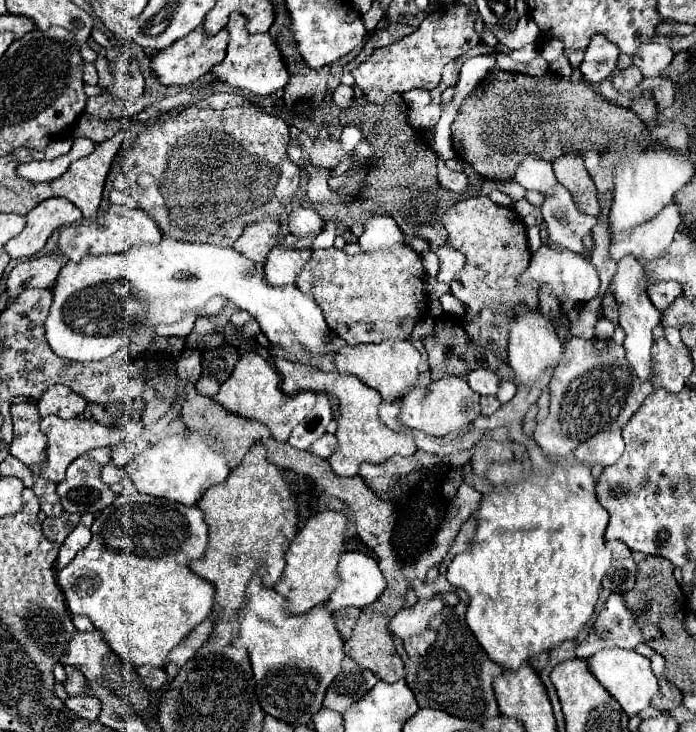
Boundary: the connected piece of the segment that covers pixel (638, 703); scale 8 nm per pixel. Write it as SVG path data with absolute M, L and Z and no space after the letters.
M611 648L611 650L603 650L597 652L595 656L591 656L589 660L589 668L593 672L593 676L609 690L609 694L621 704L621 708L625 710L627 716L639 714L641 710L645 710L651 704L651 698L659 692L659 684L657 678L651 670L651 662L649 658L637 654L635 650L621 650L621 648Z

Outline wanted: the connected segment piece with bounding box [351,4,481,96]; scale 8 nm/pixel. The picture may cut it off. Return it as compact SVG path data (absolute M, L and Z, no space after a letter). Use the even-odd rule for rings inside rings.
M445 4L437 8L433 14L429 14L413 34L377 48L351 74L355 78L355 84L367 96L369 94L403 94L413 88L433 90L441 82L443 66L467 54L479 42L481 38L475 32L475 18L471 16L467 4Z

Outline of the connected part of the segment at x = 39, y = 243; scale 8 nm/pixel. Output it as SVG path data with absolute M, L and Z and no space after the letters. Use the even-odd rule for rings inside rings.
M47 198L27 214L27 224L13 240L7 242L5 250L11 258L27 260L37 254L55 228L79 222L83 214L67 198Z

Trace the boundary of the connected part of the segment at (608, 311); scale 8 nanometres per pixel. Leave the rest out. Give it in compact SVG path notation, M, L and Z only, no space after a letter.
M609 286L609 290L605 292L605 298L603 298L603 316L605 318L609 318L613 324L617 324L617 316L619 316L619 312L617 312L617 304L615 304L615 296L613 296L613 292L611 292L611 286Z

